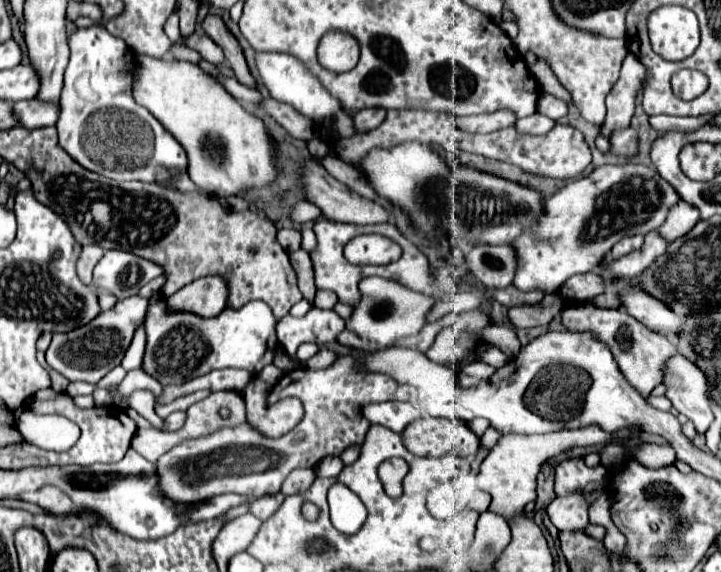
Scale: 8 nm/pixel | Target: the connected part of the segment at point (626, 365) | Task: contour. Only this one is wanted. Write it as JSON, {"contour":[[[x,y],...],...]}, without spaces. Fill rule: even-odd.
{"contour":[[[572,303],[560,311],[562,325],[570,331],[594,331],[600,341],[604,341],[618,361],[620,371],[628,379],[628,383],[642,393],[642,397],[648,397],[648,393],[662,383],[662,363],[676,355],[676,347],[668,341],[668,337],[662,337],[662,333],[654,333],[652,329],[646,329],[640,321],[634,321],[624,309],[602,309],[590,303]]]}

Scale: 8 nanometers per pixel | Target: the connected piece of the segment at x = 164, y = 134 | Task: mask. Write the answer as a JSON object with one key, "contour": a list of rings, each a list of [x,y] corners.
{"contour":[[[88,27],[78,29],[68,39],[70,45],[70,63],[64,73],[64,87],[60,97],[60,119],[56,123],[58,137],[62,149],[70,153],[82,167],[94,171],[102,177],[110,177],[112,181],[156,181],[166,183],[170,175],[186,171],[188,157],[184,147],[164,129],[164,125],[142,105],[134,101],[132,93],[96,93],[96,89],[134,89],[134,69],[136,55],[128,49],[128,45],[110,35],[104,27]]]}

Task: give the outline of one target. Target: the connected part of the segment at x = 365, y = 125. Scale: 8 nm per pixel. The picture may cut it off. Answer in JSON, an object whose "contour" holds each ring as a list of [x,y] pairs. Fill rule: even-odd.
{"contour":[[[370,107],[370,109],[358,111],[358,115],[354,117],[354,125],[358,131],[370,131],[370,129],[376,129],[384,119],[386,119],[386,109]]]}

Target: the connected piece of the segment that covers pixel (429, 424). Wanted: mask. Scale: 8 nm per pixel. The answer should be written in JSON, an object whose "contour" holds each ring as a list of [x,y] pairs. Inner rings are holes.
{"contour":[[[418,419],[406,427],[402,437],[408,451],[418,457],[442,457],[448,453],[472,457],[480,447],[480,437],[468,427],[468,423],[452,419]]]}

